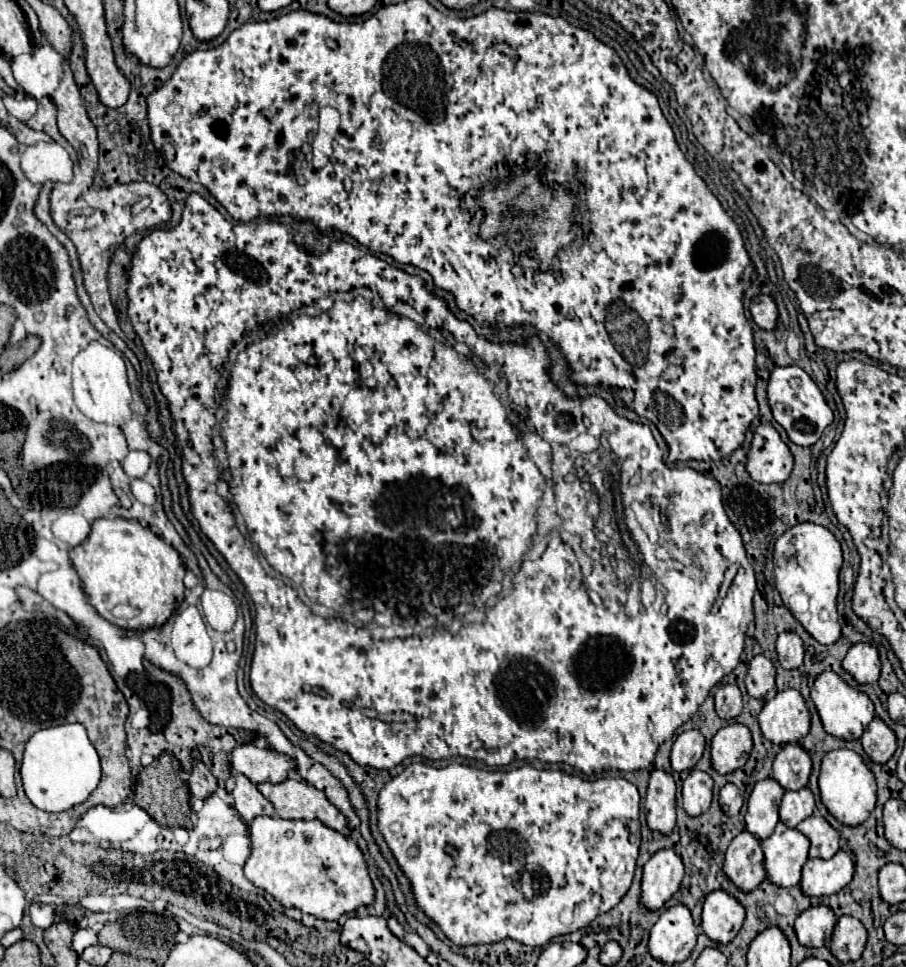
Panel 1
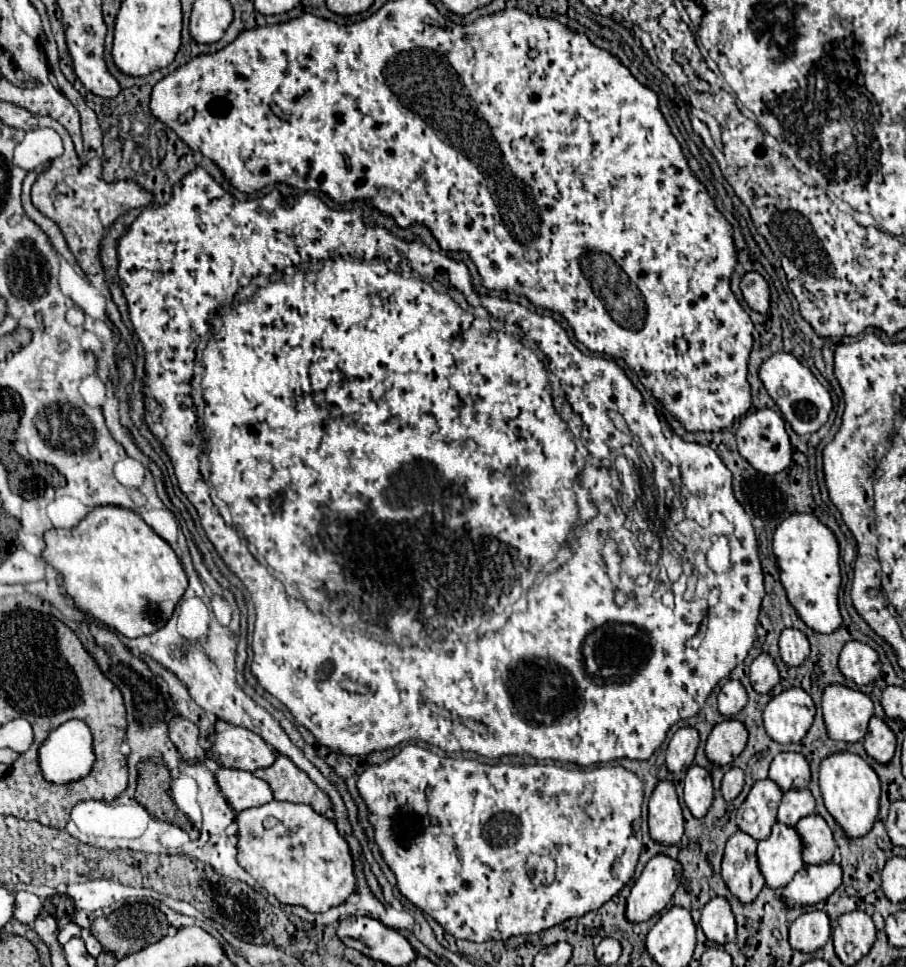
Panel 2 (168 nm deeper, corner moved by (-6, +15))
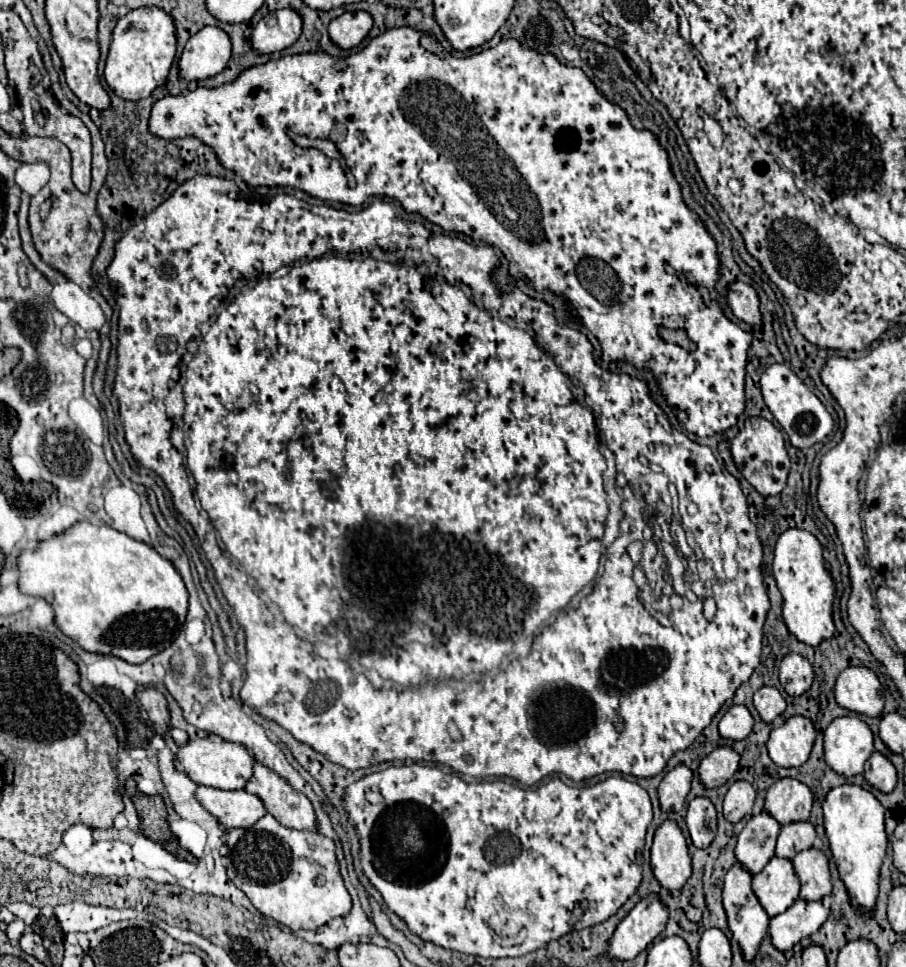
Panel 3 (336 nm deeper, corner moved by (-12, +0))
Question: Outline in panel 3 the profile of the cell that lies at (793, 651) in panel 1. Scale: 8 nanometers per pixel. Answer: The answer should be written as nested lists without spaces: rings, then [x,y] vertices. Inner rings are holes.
[[[792,652],[782,660],[778,678],[780,678],[782,688],[790,696],[802,696],[814,680],[814,670],[812,670],[812,664],[806,658]]]

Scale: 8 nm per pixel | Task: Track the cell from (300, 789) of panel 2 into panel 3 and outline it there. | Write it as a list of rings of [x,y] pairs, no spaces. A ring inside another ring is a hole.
[[[254,764],[252,780],[248,780],[244,790],[258,796],[264,802],[268,814],[272,814],[282,826],[296,830],[316,830],[316,816],[310,800],[302,792],[288,786],[270,768]]]

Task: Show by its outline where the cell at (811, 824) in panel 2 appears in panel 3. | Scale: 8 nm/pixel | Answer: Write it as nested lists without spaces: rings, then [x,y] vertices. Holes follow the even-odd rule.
[[[816,848],[804,850],[792,860],[792,864],[800,880],[802,900],[822,900],[832,892],[828,860],[822,850],[816,850]]]

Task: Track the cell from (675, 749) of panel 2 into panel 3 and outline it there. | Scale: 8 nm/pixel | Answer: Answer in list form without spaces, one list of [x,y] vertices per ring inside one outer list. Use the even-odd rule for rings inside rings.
[[[680,764],[672,772],[664,776],[664,780],[658,786],[658,800],[662,812],[680,812],[686,796],[690,792],[690,782],[692,782],[692,772]]]

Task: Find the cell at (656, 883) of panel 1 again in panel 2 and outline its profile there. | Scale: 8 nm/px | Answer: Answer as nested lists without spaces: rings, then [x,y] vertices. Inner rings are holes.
[[[664,853],[652,857],[630,891],[626,917],[634,923],[642,923],[662,911],[678,889],[680,877],[682,865],[678,859]]]

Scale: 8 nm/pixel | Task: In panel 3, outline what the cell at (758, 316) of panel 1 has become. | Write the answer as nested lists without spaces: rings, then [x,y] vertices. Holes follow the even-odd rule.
[[[732,282],[726,292],[726,304],[736,318],[748,324],[760,324],[760,300],[752,286],[744,282]]]

